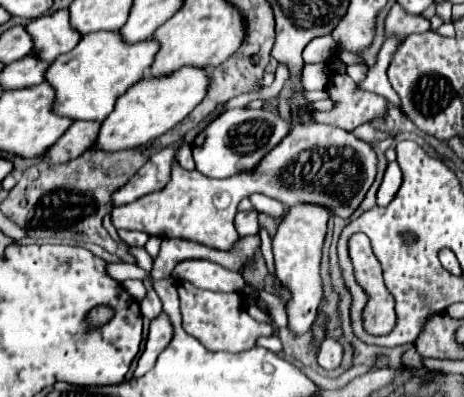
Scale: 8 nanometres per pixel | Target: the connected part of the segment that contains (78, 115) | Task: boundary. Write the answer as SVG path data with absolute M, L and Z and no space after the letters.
M96 32L82 36L74 50L58 56L46 70L44 80L54 88L54 114L70 120L102 122L112 112L116 98L126 92L128 86L144 78L156 52L158 44L154 40L126 44L118 32Z

